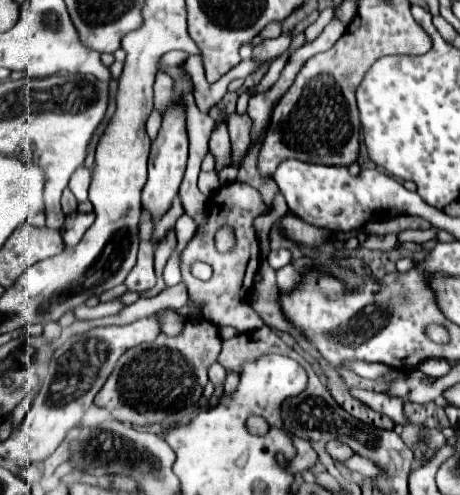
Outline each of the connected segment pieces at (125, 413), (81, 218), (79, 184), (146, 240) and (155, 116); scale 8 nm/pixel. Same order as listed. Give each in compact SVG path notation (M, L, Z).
M205 318L187 320L177 338L163 334L157 336L153 344L141 344L125 352L105 386L95 396L95 404L105 406L117 420L129 420L133 426L163 422L169 414L193 406L201 398L209 380L207 368L217 360L219 352L219 328Z
M75 212L75 214L69 214L65 218L65 224L61 228L61 234L63 234L63 240L67 246L75 246L79 244L81 236L85 234L85 230L93 224L93 212L89 214L81 214L81 212Z
M81 166L81 168L71 176L69 188L71 188L71 192L75 194L75 198L77 198L79 202L85 202L85 200L87 200L89 182L91 182L91 172L89 172L85 166Z
M143 220L141 222L141 244L139 244L139 256L137 256L137 264L135 268L129 272L125 286L129 290L149 290L155 286L155 272L153 272L153 242L151 242L151 234L153 234L153 222L151 220Z
M153 110L153 112L151 112L151 116L149 116L149 120L147 120L147 134L149 134L149 138L151 138L151 140L155 140L155 138L157 138L159 128L161 128L161 116L159 116L159 112L157 112L157 110Z

